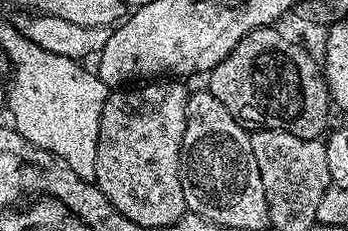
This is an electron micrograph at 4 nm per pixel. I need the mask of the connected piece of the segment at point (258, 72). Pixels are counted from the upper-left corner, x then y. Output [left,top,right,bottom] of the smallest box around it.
[207,26,331,140]

